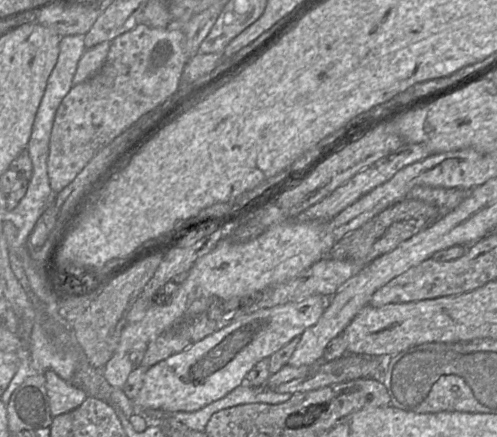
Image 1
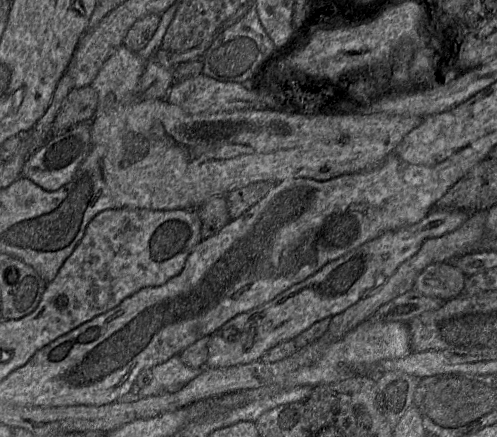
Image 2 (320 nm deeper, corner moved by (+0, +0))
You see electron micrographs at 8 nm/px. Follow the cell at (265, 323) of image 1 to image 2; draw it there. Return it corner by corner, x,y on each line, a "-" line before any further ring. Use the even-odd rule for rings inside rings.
433,208
421,221
381,234
346,255
327,263
315,274
300,283
294,284
266,304
235,316
209,336
205,368
226,368
258,361
268,350
282,342
293,341
294,338
316,322
340,314
355,304
367,292
392,277
398,267
415,255
426,240
437,238
456,230
468,219
470,214
472,213
466,213
461,210
439,210

